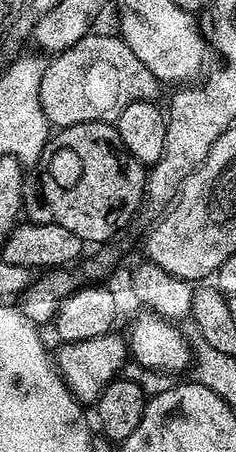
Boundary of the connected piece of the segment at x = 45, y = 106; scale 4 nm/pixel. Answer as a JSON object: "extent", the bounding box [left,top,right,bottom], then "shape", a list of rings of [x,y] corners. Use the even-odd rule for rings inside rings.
{"extent":[40,33,161,128],"shape":[[[90,33],[46,62],[40,83],[40,107],[47,122],[56,128],[89,121],[114,124],[123,107],[156,98],[159,88],[161,82],[120,36]]]}

